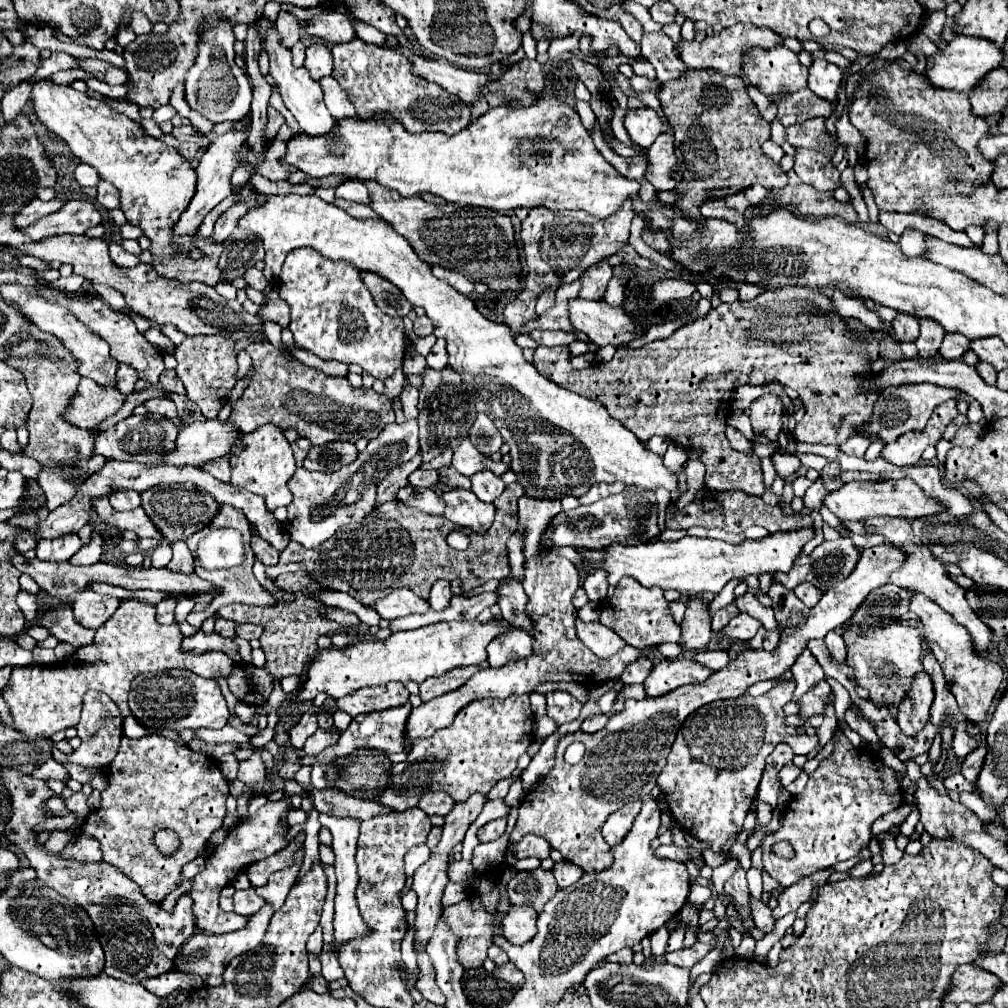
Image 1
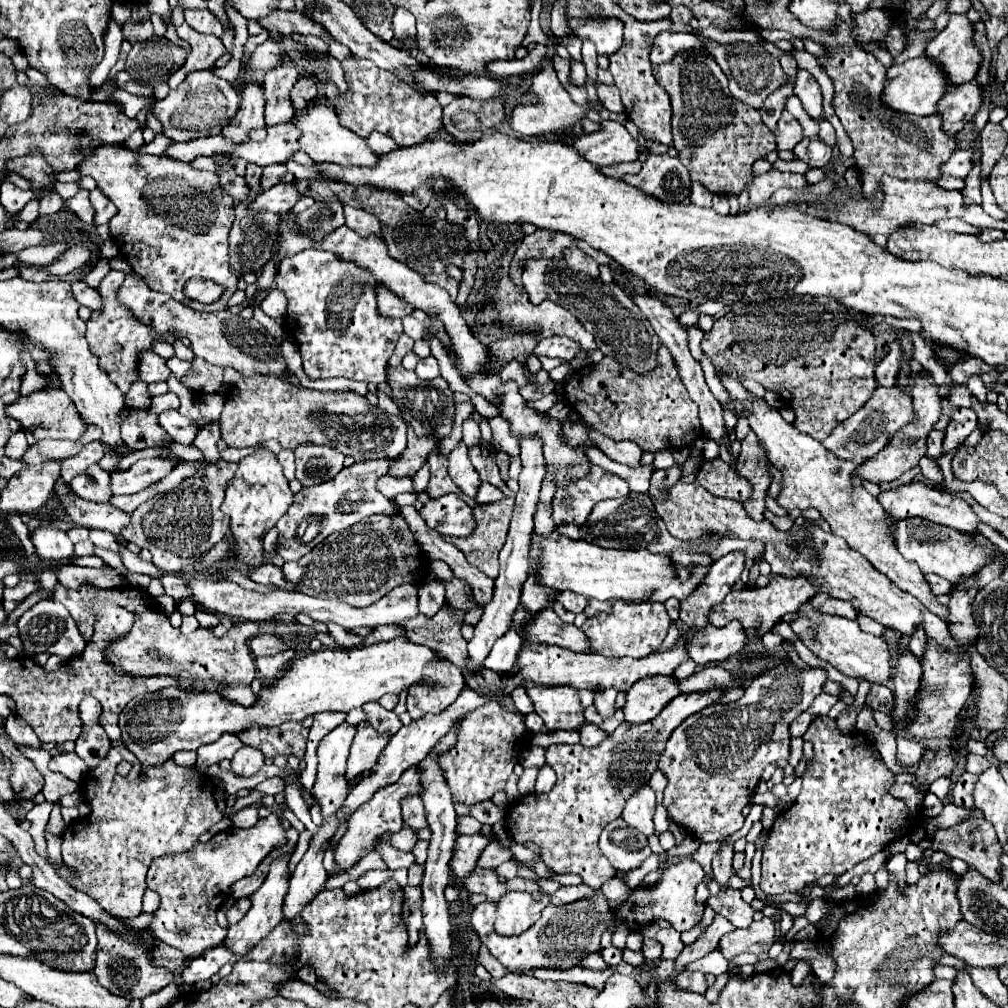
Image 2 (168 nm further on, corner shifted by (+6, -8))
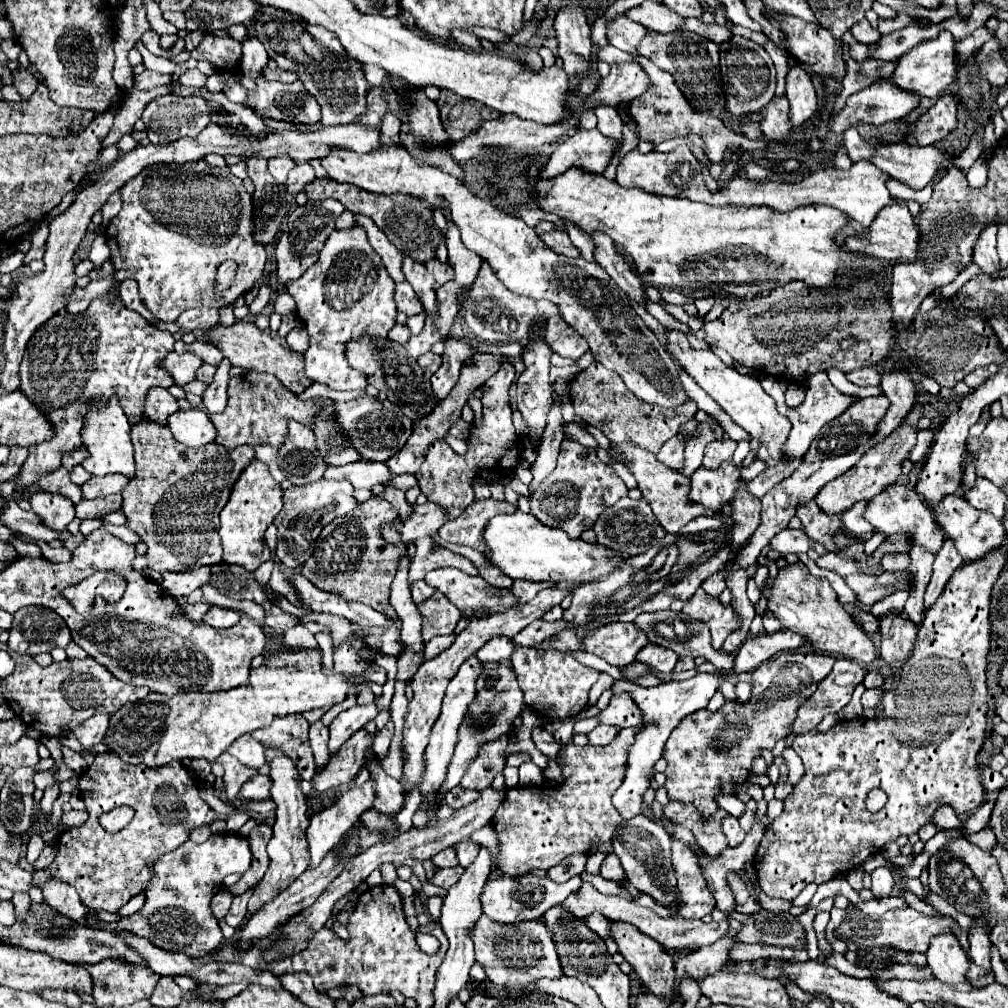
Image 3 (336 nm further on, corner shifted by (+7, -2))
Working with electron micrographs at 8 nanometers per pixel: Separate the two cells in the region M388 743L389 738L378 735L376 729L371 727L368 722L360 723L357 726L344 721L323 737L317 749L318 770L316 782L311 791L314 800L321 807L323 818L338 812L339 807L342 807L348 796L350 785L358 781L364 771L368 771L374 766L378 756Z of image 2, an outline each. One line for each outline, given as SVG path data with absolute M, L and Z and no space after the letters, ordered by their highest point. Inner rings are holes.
M344 721L334 730L330 731L330 733L327 733L327 735L323 737L322 741L320 741L320 744L318 745L318 770L316 782L311 794L314 796L314 800L319 803L323 818L334 815L334 812L338 812L339 807L342 807L346 797L348 796L348 790L351 784L349 781L347 781L345 773L347 771L347 759L349 757L349 751L356 733L357 725Z
M368 722L360 723L347 759L347 781L352 784L364 771L370 770L388 743L389 738L378 735Z

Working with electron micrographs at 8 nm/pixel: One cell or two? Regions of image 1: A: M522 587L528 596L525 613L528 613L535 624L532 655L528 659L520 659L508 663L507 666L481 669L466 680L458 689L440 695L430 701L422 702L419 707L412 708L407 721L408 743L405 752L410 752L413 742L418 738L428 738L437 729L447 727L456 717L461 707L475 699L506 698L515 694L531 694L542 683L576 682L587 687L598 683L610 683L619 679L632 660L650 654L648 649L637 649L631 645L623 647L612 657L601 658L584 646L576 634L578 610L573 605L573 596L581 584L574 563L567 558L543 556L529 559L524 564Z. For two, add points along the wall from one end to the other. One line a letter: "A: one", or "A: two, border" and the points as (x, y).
A: one

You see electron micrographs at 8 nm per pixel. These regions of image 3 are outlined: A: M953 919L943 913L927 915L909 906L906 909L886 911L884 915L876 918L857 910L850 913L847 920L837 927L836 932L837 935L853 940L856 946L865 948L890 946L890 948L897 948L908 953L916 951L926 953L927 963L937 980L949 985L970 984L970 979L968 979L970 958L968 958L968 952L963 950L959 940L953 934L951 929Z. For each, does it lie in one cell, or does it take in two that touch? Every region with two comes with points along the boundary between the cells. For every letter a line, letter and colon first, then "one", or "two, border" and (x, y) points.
A: two, border (952, 934), (950, 932), (936, 934), (929, 941), (926, 952)

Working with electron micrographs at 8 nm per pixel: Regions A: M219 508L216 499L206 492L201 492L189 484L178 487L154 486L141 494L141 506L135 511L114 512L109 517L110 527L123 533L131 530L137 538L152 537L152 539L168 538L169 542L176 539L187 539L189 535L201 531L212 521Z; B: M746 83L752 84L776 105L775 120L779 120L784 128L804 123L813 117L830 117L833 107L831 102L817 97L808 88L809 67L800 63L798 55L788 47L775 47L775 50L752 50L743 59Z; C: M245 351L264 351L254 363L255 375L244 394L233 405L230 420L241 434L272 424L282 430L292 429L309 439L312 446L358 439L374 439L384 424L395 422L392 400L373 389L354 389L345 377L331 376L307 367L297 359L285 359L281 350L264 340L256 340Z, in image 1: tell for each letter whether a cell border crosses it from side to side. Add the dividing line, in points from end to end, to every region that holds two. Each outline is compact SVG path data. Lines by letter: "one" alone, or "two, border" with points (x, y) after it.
A: two, border (141, 505), (145, 514), (159, 529), (163, 537)
B: two, border (807, 88), (795, 92), (781, 91), (770, 96)
C: one

